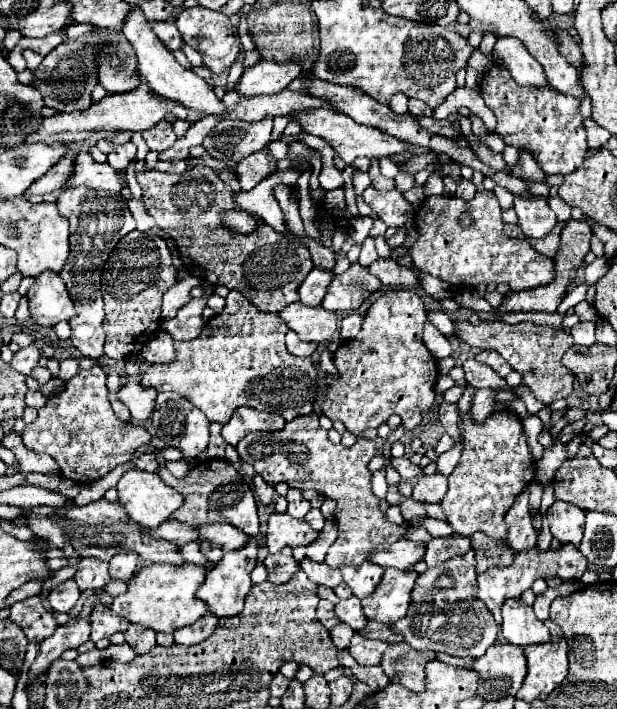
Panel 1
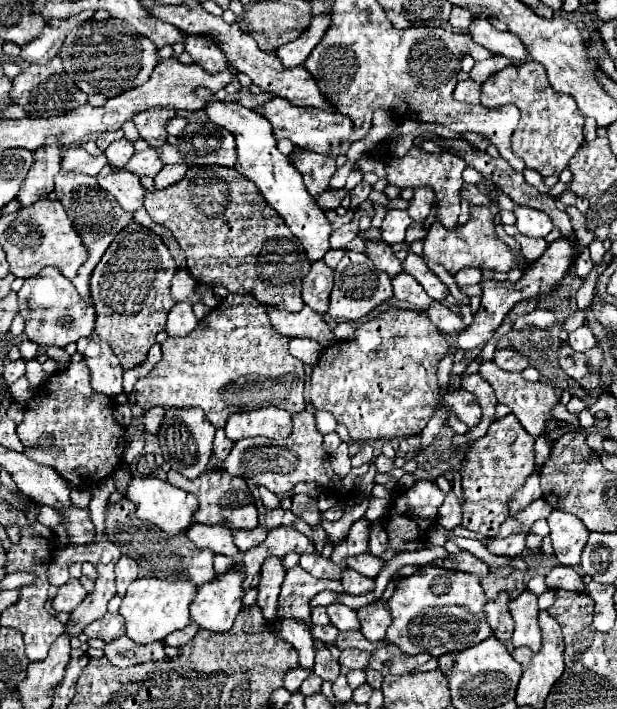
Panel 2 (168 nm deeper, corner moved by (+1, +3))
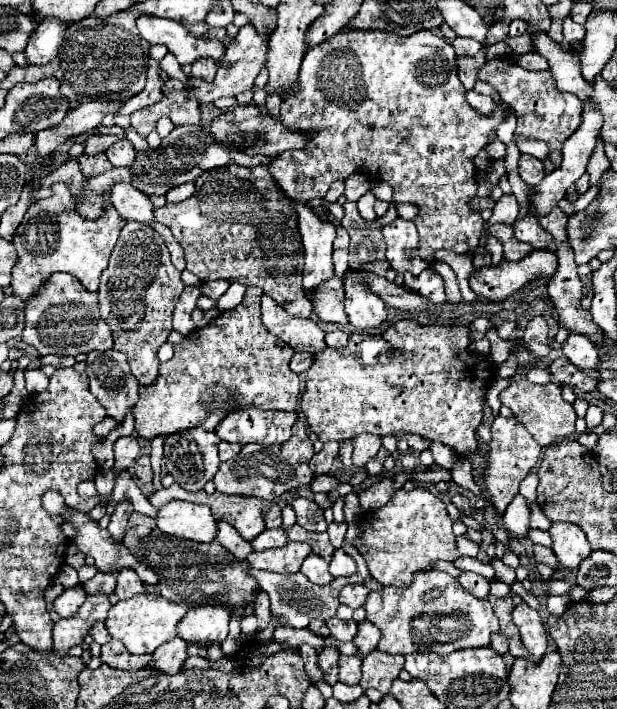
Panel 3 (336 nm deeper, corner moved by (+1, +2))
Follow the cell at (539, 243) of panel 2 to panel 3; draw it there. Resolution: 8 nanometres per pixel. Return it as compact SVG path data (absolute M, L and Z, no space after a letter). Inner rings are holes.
M510 239L508 243L502 243L504 245L504 259L506 261L520 261L522 257L526 257L532 247L522 243L522 241L516 241L516 239Z

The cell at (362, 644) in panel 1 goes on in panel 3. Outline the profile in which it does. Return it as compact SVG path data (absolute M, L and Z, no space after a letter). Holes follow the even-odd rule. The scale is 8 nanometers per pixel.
M342 655L338 659L338 681L346 683L346 685L358 685L362 679L360 665L362 665L362 661L358 657Z

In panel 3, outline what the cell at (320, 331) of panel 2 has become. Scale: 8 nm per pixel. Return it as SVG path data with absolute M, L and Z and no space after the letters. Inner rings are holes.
M262 297L262 323L278 339L286 341L294 351L306 351L310 355L326 349L324 331L312 319L300 319L288 315L272 297Z

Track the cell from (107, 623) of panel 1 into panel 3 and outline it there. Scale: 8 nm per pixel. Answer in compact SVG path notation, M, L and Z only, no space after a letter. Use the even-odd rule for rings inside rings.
M100 621L100 623L94 623L92 625L92 629L88 631L88 635L96 641L96 643L100 643L100 645L104 645L104 643L108 643L112 637L106 633L106 625Z

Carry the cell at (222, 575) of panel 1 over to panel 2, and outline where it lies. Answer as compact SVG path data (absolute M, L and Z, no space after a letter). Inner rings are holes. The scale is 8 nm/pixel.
M236 562L228 572L218 574L216 580L200 586L198 596L190 604L192 620L204 630L228 632L242 608L244 578L244 564Z

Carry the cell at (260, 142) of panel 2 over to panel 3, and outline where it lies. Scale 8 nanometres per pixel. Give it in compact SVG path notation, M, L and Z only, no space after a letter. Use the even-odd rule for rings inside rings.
M292 201L292 207L298 213L298 227L304 243L304 289L308 297L314 295L314 291L326 283L330 277L334 277L334 265L332 265L332 241L336 239L336 227L332 223L322 223L312 209L308 209L304 203Z

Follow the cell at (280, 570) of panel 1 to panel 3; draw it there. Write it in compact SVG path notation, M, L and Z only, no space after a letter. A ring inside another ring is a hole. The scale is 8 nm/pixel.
M262 591L258 597L256 597L256 603L254 603L254 615L258 619L258 631L264 631L270 621L272 621L272 613L270 613L270 601L266 597L266 593Z

